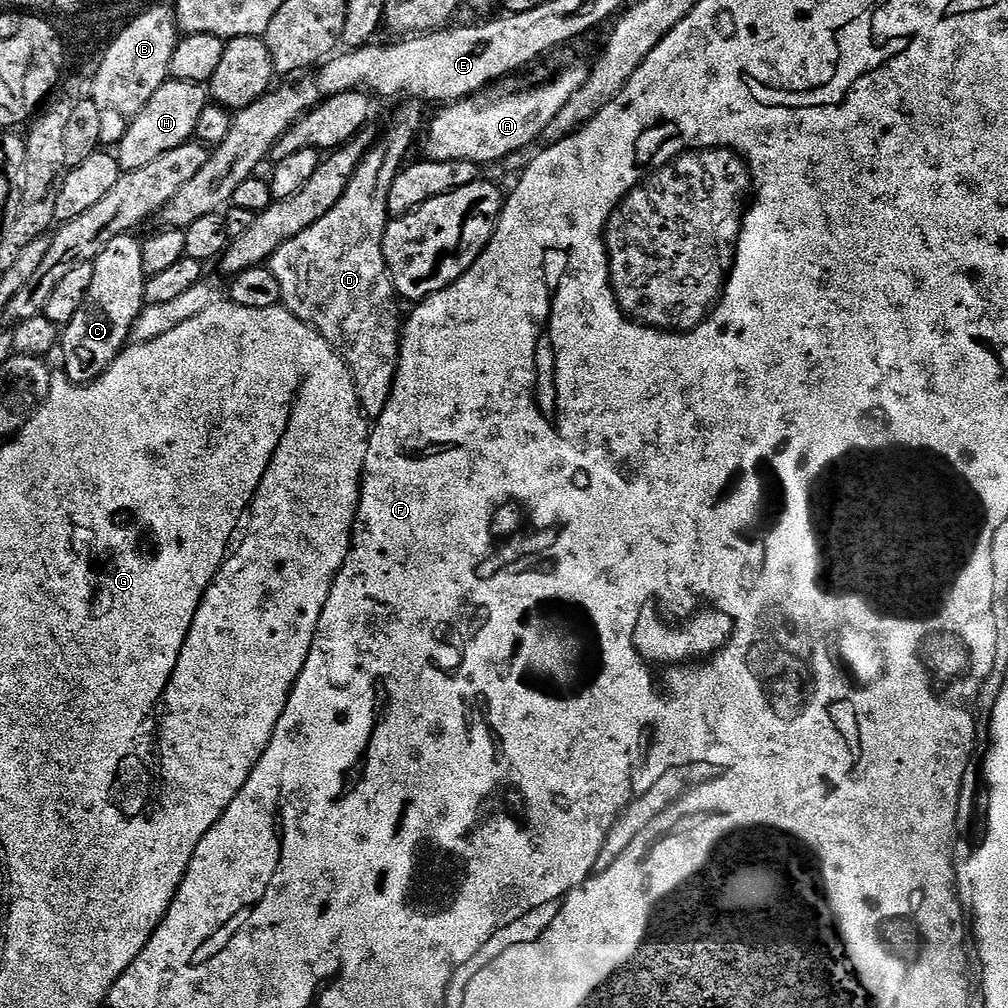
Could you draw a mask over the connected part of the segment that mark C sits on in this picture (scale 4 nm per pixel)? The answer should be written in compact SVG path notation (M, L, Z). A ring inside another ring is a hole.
M125 234L111 239L102 250L102 254L96 256L92 264L94 278L90 278L88 297L84 299L84 305L80 307L78 314L74 314L72 321L63 329L64 363L62 363L62 369L65 377L73 384L87 386L93 380L99 380L112 367L112 363L119 358L121 352L125 351L132 334L132 328L135 327L136 320L146 307L144 303L146 277L142 266L141 241L135 240L134 237L135 235Z

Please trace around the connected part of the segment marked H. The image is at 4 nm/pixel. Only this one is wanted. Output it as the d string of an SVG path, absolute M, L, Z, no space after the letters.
M169 79L167 84L160 87L158 94L150 98L146 107L132 119L126 134L120 139L118 159L121 169L124 172L136 172L162 154L189 143L195 137L198 114L202 114L205 103L206 92L201 85L184 84L180 80Z

